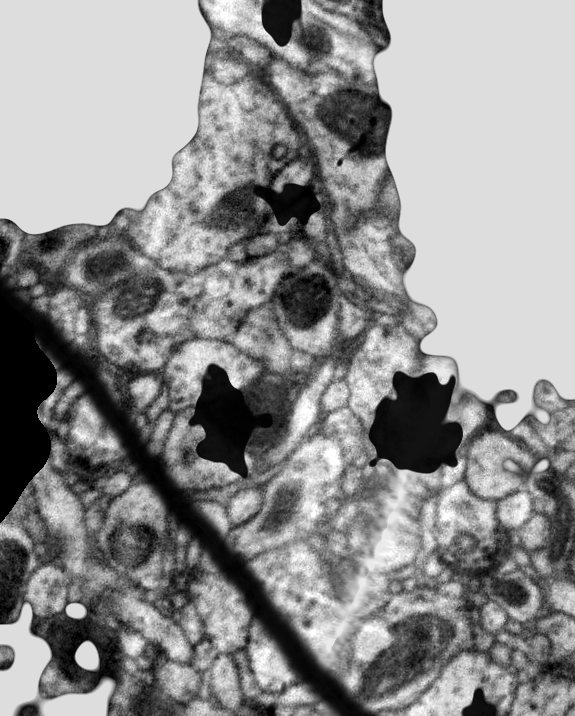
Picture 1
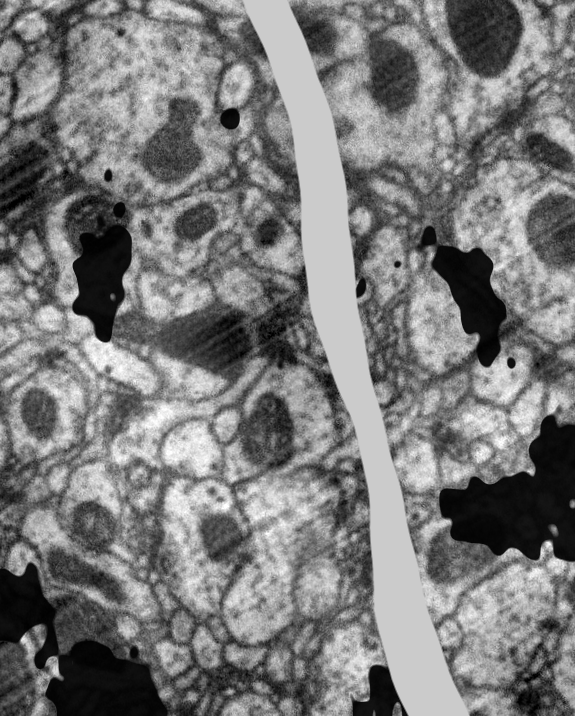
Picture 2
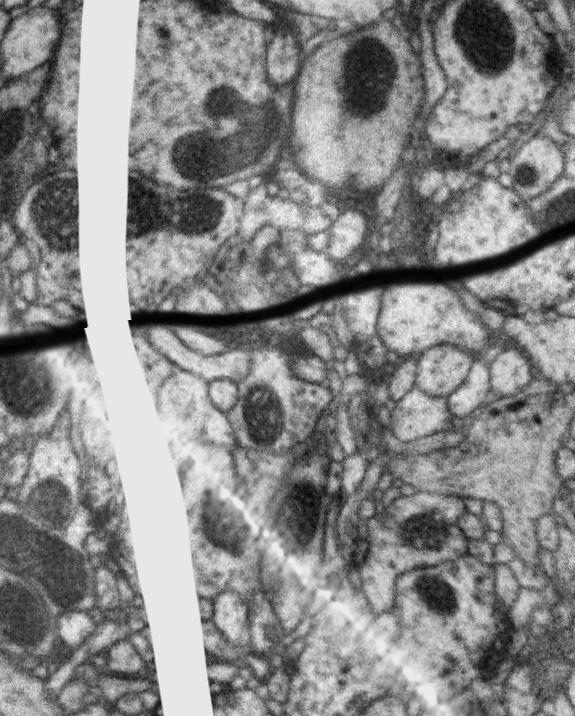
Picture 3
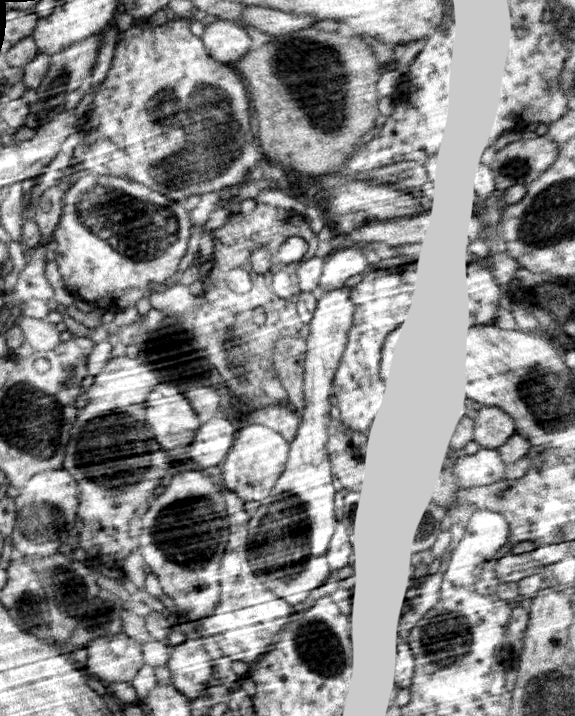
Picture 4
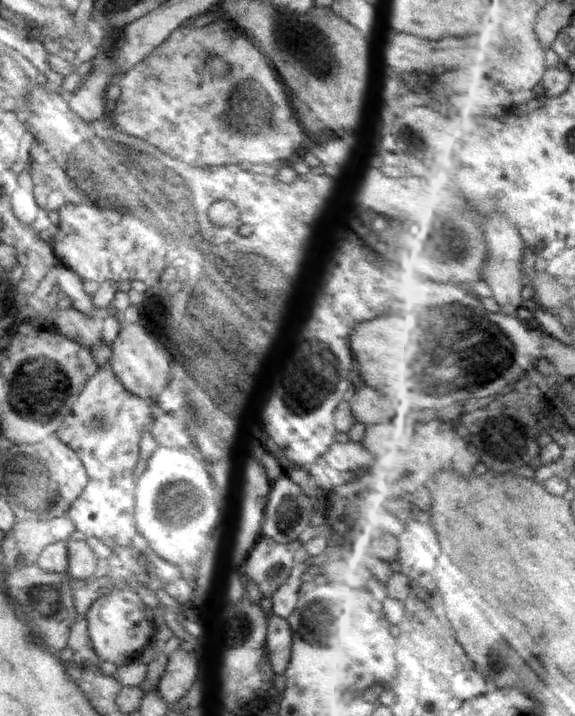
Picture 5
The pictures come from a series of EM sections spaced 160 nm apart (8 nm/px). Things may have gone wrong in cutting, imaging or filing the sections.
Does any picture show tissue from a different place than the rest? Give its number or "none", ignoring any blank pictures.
none

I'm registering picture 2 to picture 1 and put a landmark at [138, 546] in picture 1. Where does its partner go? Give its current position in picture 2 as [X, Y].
[104, 524]

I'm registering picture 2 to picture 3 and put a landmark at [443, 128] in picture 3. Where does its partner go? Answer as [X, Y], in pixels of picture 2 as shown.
[449, 110]

